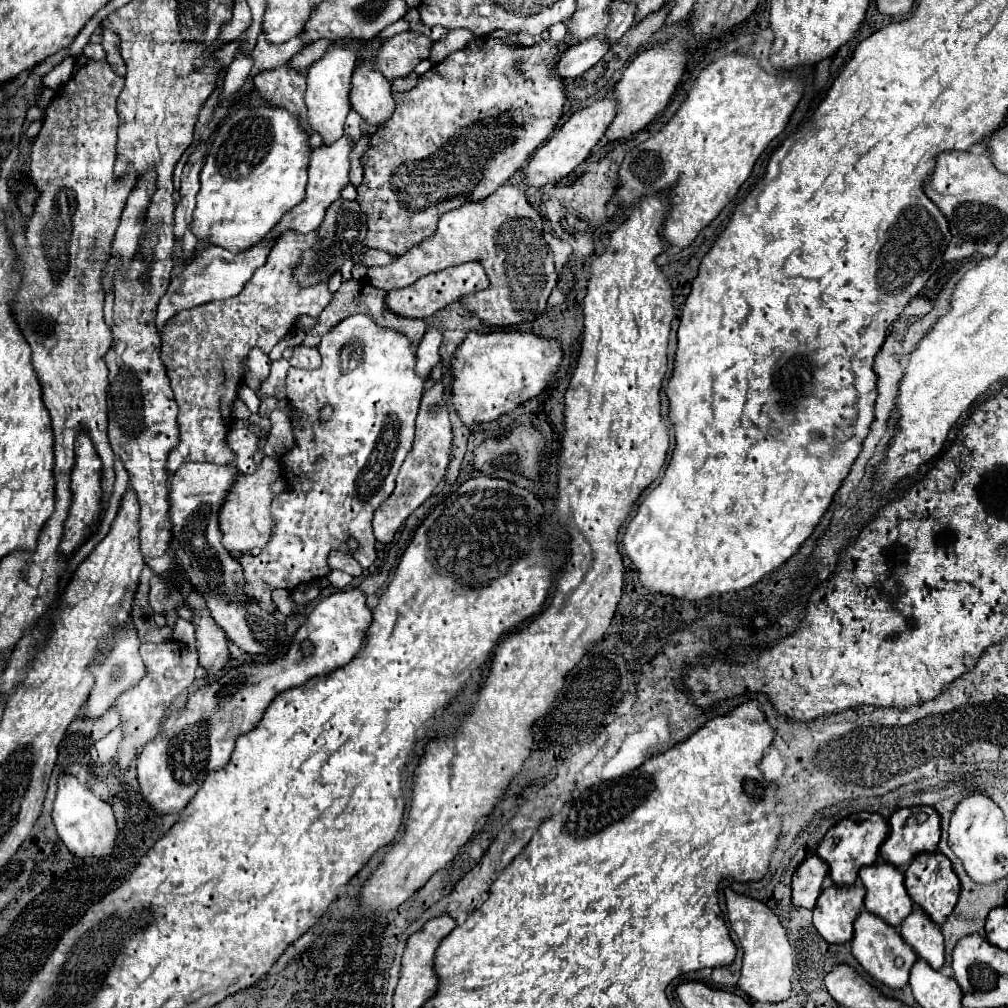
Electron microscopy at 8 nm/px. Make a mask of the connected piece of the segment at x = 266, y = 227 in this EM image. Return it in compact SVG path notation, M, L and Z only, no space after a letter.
M241 107L231 113L217 129L205 165L201 169L201 189L197 193L197 207L193 211L191 233L207 245L243 253L261 243L265 235L281 221L281 217L305 199L307 167L311 149L307 147L309 135L299 127L295 117L277 107Z

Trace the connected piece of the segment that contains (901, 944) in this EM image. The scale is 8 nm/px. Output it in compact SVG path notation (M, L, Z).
M861 911L859 917L855 919L855 933L851 939L851 953L857 957L857 961L863 965L863 969L877 981L889 985L891 989L901 989L907 985L909 979L909 969L917 961L917 955L905 941L901 941L901 935L897 929L889 929L885 921L879 917L873 917L871 913Z

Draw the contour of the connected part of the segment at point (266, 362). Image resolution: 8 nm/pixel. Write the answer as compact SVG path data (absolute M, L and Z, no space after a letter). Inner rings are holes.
M251 349L249 357L245 359L245 373L243 373L245 385L257 391L269 375L269 365L271 365L271 359L261 349Z

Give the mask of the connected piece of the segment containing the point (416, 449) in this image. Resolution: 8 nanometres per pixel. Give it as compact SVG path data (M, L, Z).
M445 381L431 385L431 389L425 389L421 407L419 411L429 411L429 413L419 413L417 415L417 429L415 429L415 443L409 455L405 457L399 475L397 475L397 487L393 495L379 505L375 511L375 537L381 543L389 543L397 529L405 523L405 519L435 491L435 487L441 483L447 463L449 463L449 449L451 449L451 423L449 423L449 397L451 393L447 391Z

